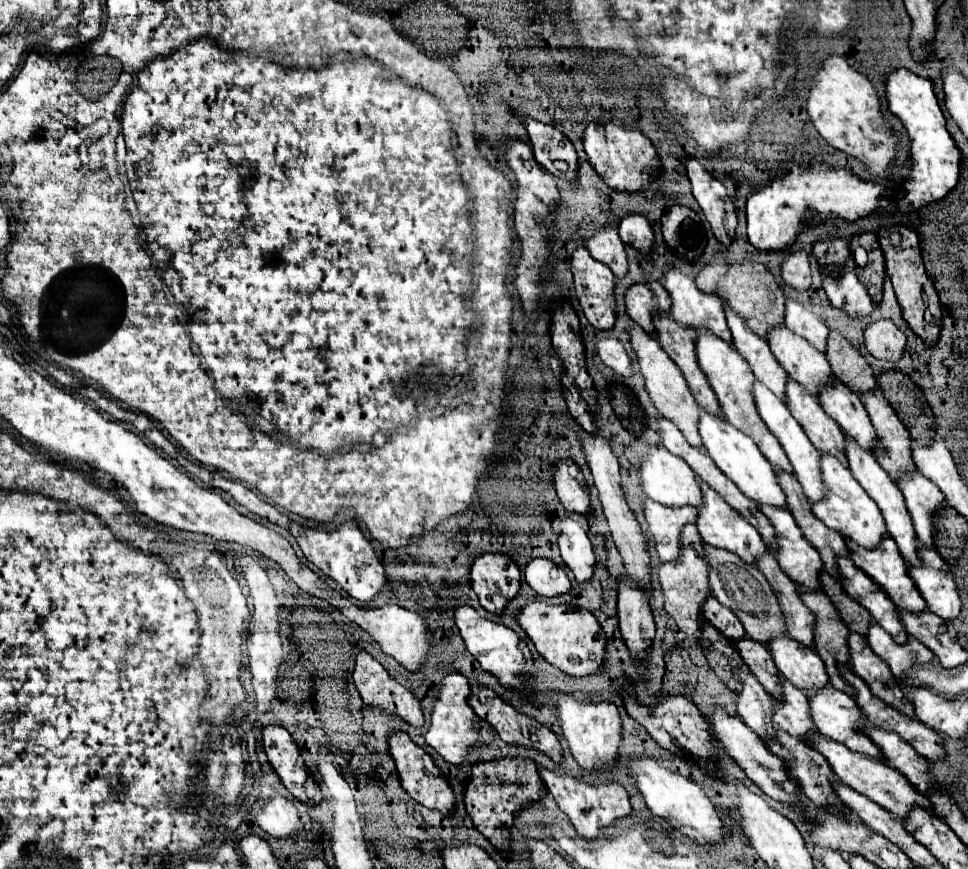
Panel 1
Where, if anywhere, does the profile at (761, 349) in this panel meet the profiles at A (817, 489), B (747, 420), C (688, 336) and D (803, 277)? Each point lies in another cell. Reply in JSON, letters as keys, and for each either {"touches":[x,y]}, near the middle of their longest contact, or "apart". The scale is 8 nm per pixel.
{"A":{"touches":[770,389]},"B":{"touches":[744,358]},"C":"apart","D":"apart"}

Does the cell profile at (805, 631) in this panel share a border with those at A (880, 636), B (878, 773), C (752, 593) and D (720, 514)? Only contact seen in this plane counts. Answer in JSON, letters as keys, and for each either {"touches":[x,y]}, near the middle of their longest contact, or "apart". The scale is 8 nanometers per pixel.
{"A":"apart","B":"apart","C":{"touches":[773,593]},"D":{"touches":[758,557]}}

